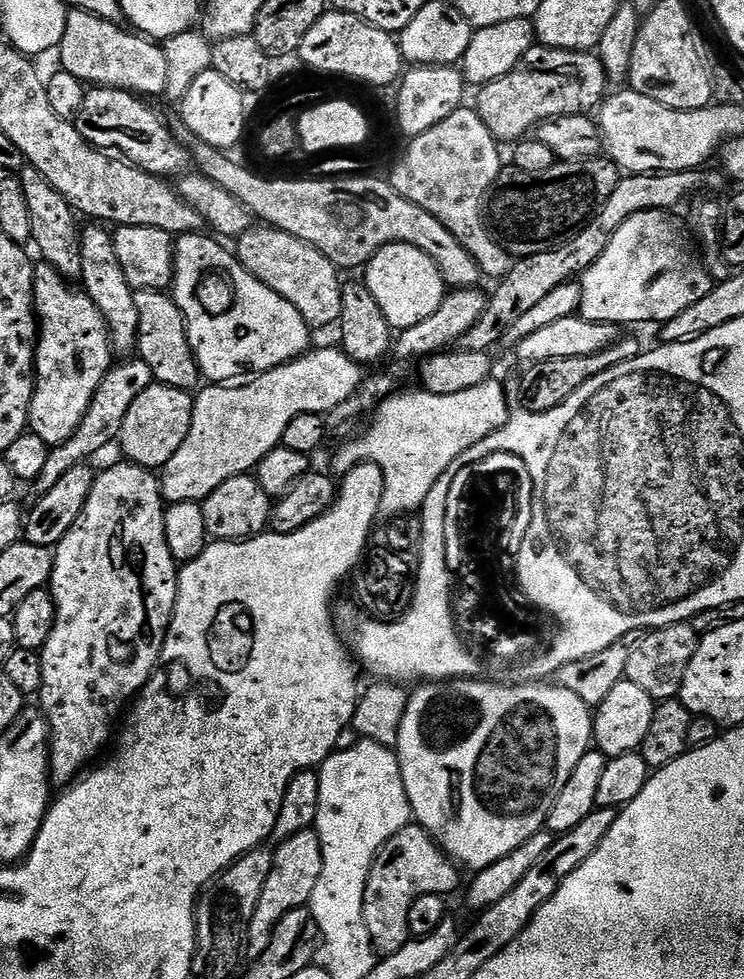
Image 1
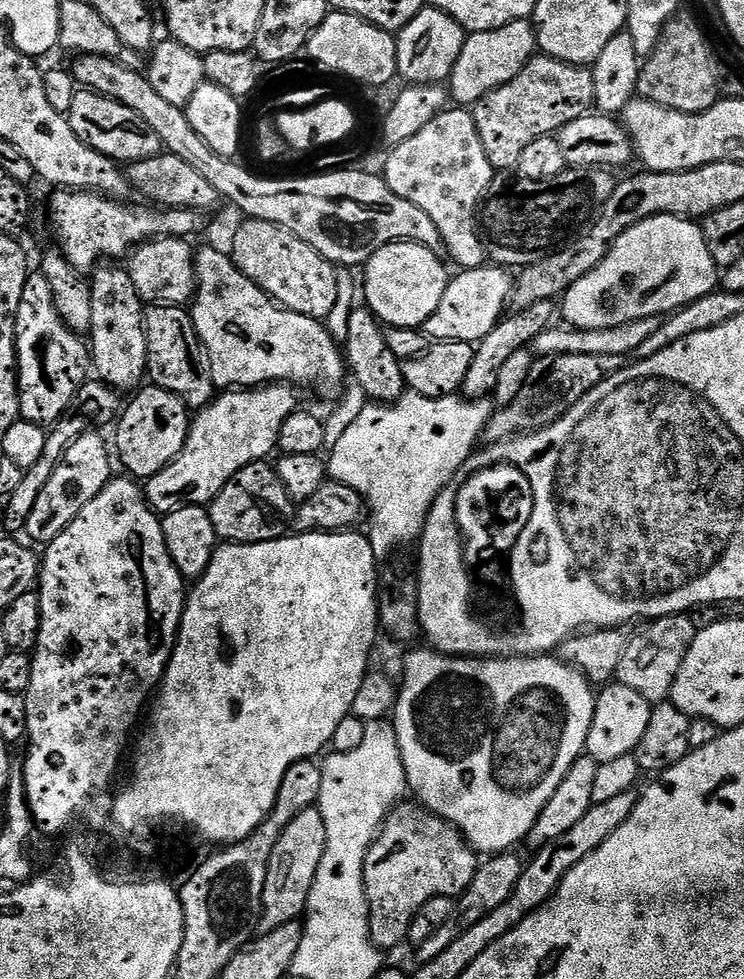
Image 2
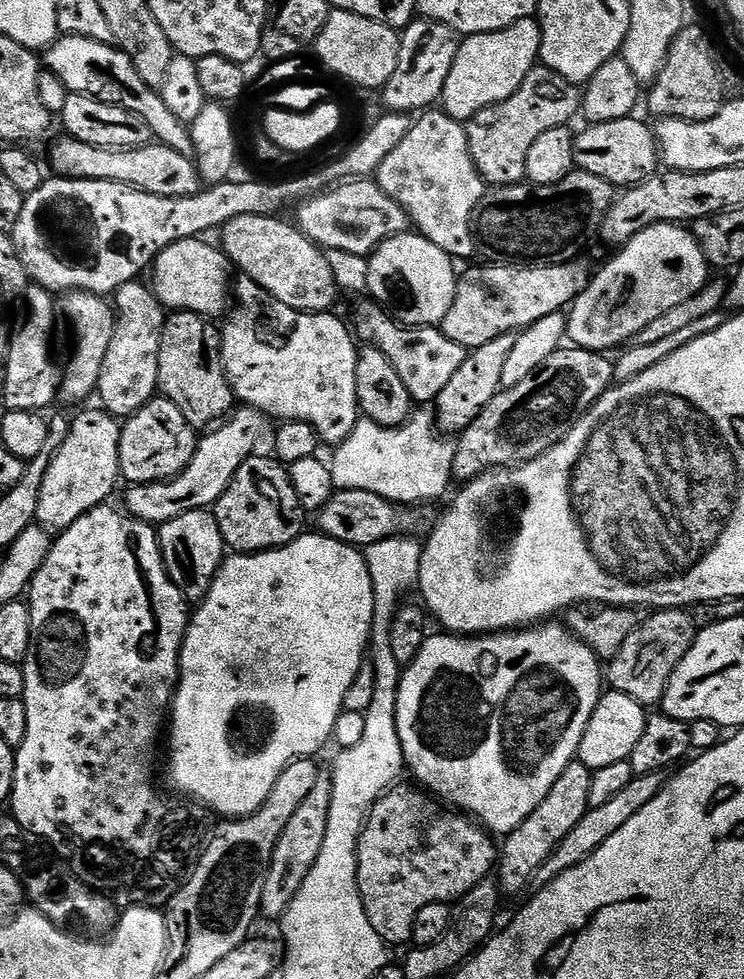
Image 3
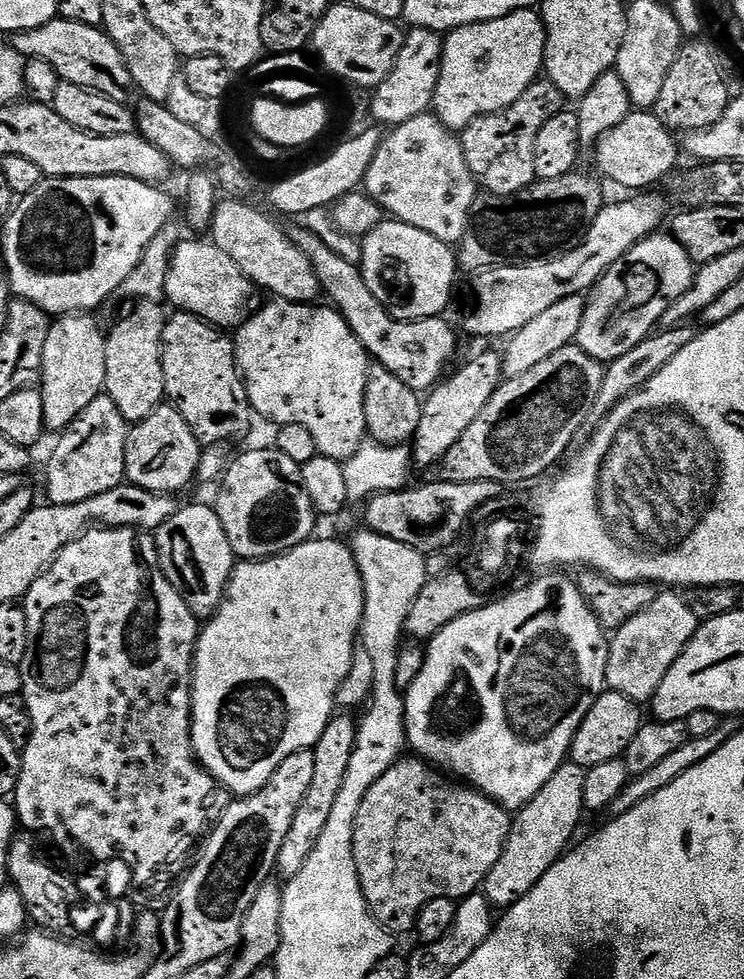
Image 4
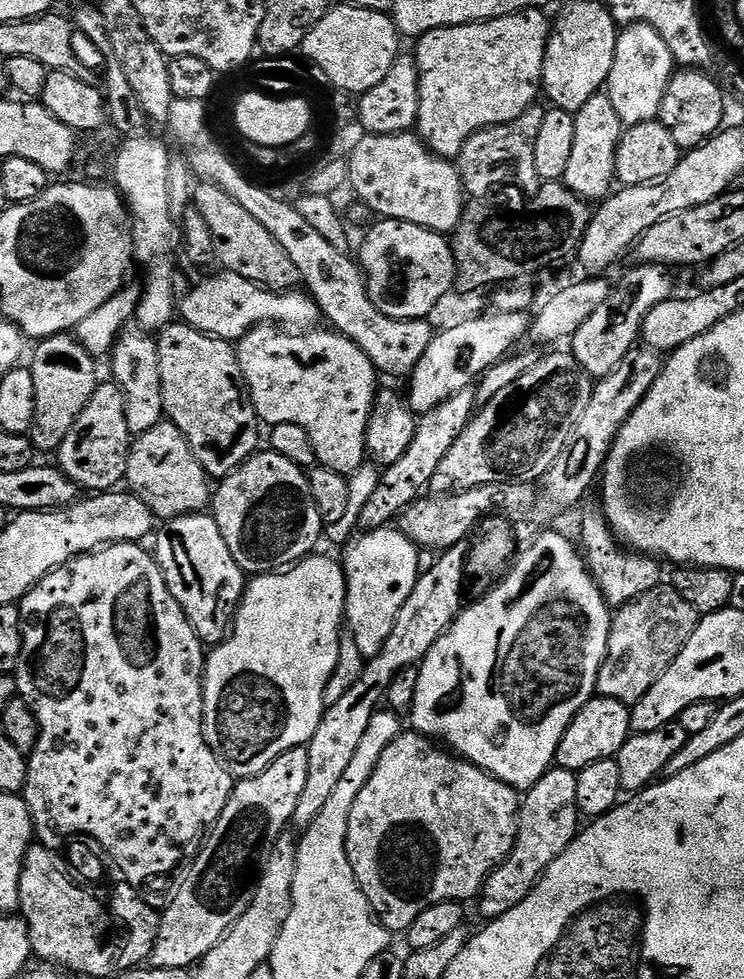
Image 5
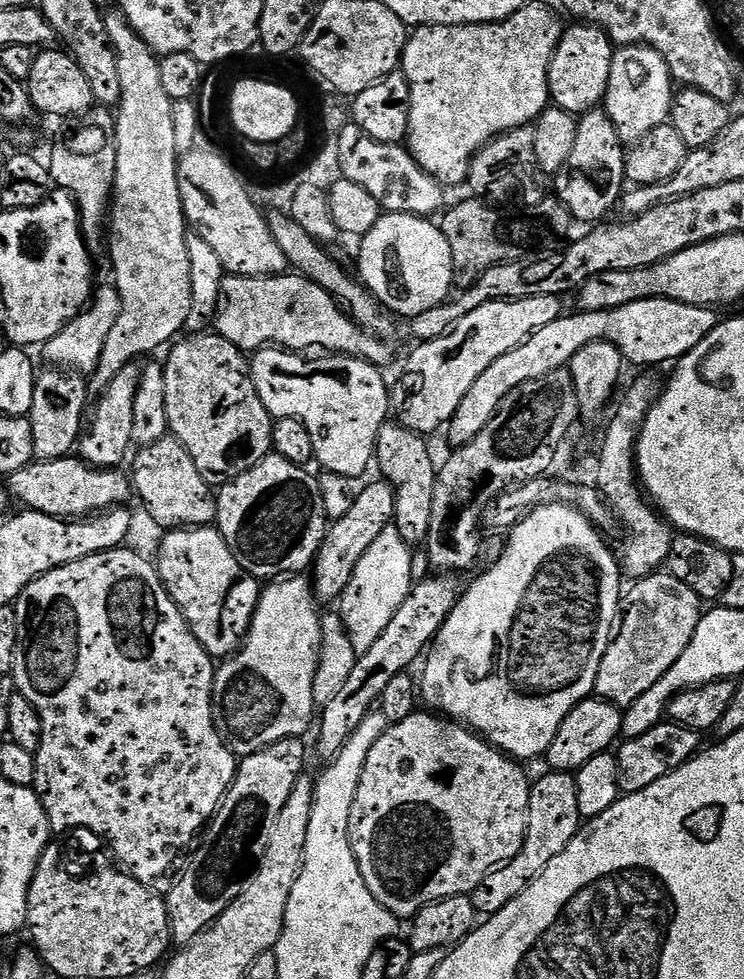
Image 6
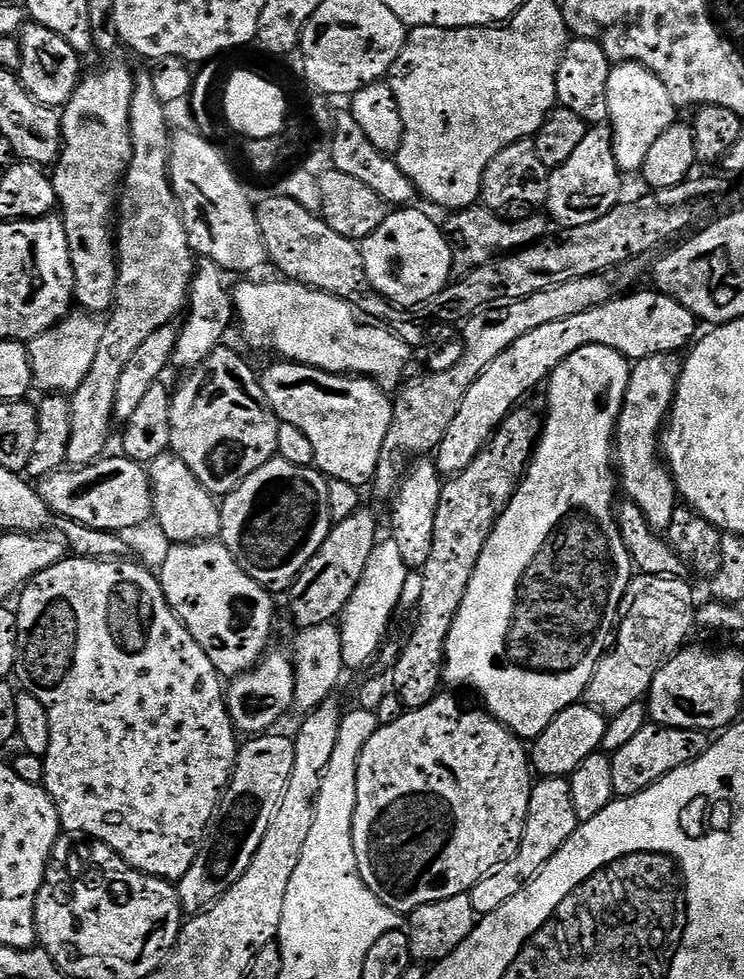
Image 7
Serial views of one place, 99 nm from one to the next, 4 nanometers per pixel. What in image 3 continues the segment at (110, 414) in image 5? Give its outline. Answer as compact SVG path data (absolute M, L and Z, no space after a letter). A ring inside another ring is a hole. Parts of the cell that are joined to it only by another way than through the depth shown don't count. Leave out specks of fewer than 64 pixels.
M95 407L74 416L62 446L52 453L52 461L42 478L36 518L49 530L69 528L82 518L82 514L105 503L116 488L116 480L121 479L118 458L121 421L105 412L103 407Z

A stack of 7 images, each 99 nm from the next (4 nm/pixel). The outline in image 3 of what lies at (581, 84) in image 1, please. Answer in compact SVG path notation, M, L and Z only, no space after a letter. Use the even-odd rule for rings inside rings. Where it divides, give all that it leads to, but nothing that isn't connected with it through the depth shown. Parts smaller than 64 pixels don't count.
M537 66L526 74L522 86L510 94L502 102L492 106L486 106L484 110L478 110L466 122L468 129L468 141L470 142L470 158L474 158L474 166L478 174L484 179L485 185L499 186L502 184L518 184L526 177L526 153L530 145L536 141L546 130L563 128L571 125L572 115L579 113L582 108L582 92L577 85L572 84L562 74L543 66Z

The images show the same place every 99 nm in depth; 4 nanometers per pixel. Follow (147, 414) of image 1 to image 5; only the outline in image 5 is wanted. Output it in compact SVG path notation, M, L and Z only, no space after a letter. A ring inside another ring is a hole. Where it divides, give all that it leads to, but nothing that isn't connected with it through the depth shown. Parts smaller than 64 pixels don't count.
M161 422L154 430L135 437L132 447L128 449L126 466L126 484L131 492L161 521L173 520L179 516L195 516L203 513L210 504L210 477L202 470L190 442L171 422Z

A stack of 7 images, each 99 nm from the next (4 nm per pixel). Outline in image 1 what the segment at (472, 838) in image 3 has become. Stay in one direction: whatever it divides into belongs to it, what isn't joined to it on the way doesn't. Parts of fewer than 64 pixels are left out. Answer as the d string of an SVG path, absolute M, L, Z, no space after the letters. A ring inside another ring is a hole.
M413 822L407 824L394 838L390 838L380 848L380 853L372 861L372 869L366 882L364 895L364 921L366 930L372 939L372 946L381 957L394 954L394 950L402 950L404 943L410 939L408 931L408 911L418 897L426 894L438 894L447 897L460 884L461 869L444 853L443 848L433 840L425 828Z

